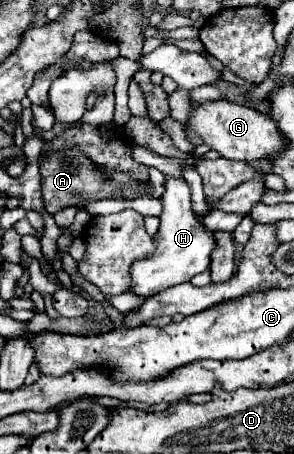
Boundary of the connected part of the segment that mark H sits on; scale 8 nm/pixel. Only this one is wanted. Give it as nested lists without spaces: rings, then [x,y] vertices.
[[[166,175],[164,193],[162,193],[164,211],[160,215],[160,231],[156,233],[158,247],[148,259],[140,259],[132,263],[132,287],[130,291],[136,295],[154,295],[168,287],[190,281],[194,275],[206,271],[210,267],[212,251],[216,249],[214,233],[208,231],[200,221],[196,221],[190,207],[190,187],[182,177]]]

